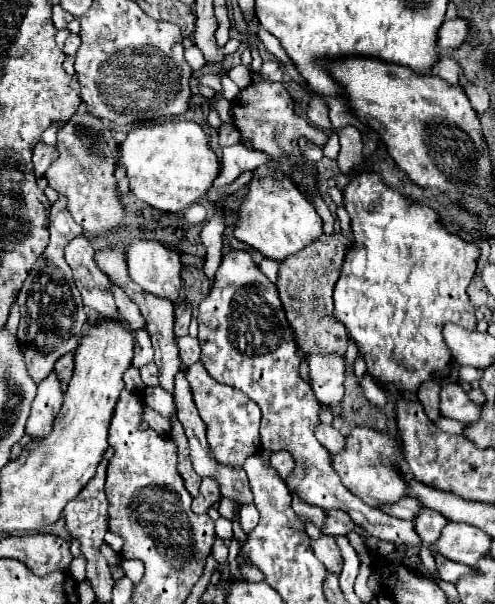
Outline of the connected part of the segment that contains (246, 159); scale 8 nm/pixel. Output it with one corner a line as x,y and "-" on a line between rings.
234,144
234,146
226,146
222,150
222,166
220,166
220,174
214,180
214,186
226,186
232,184
242,172
252,172
256,166
266,164
266,156
262,152
254,152
248,150
242,144

